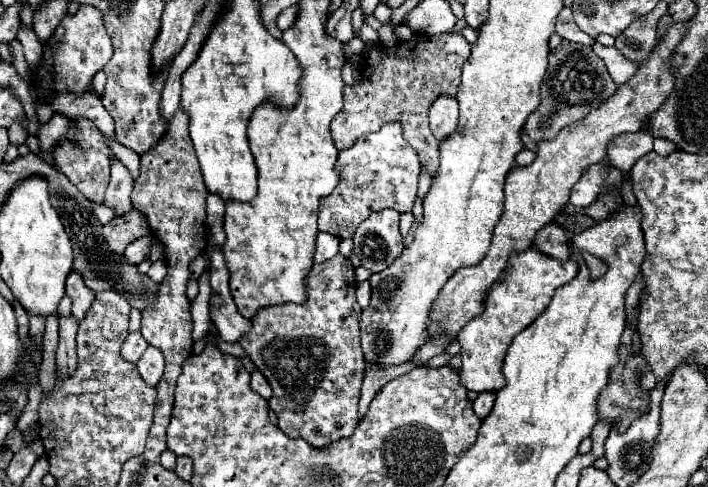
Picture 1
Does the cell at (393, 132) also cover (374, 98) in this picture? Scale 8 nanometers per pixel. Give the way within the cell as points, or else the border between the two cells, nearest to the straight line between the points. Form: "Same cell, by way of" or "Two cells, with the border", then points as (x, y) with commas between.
Two cells, with the border (354, 143), (365, 134), (378, 132), (381, 126), (389, 122), (399, 121), (403, 125), (404, 137), (407, 139), (407, 142), (419, 153), (420, 162)

